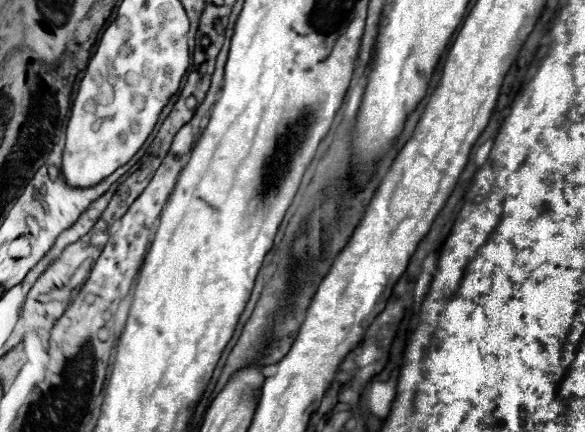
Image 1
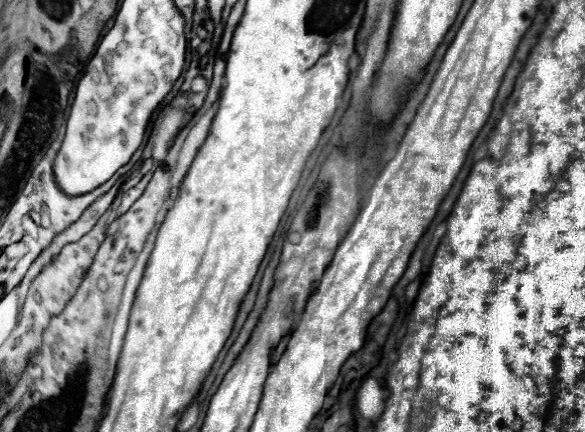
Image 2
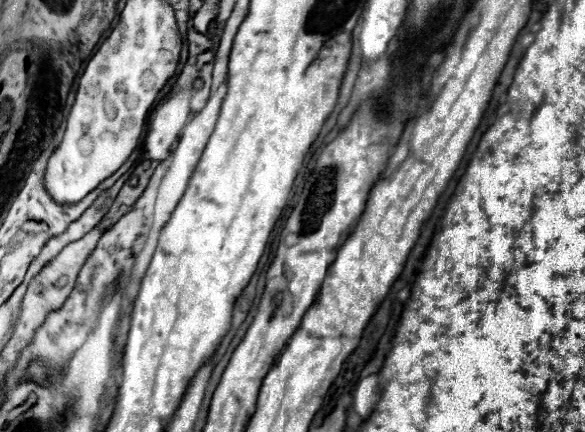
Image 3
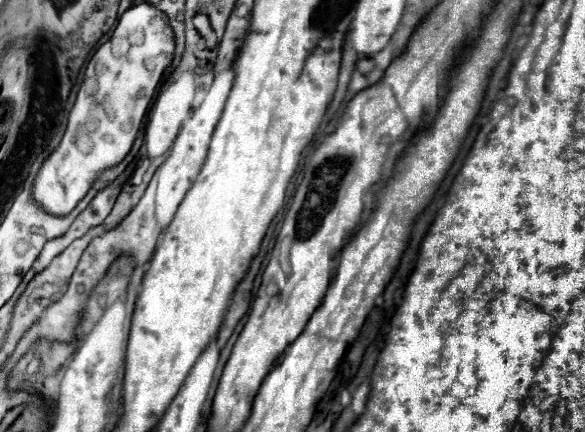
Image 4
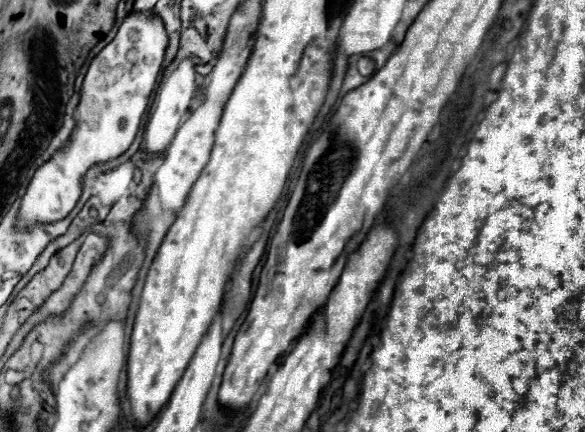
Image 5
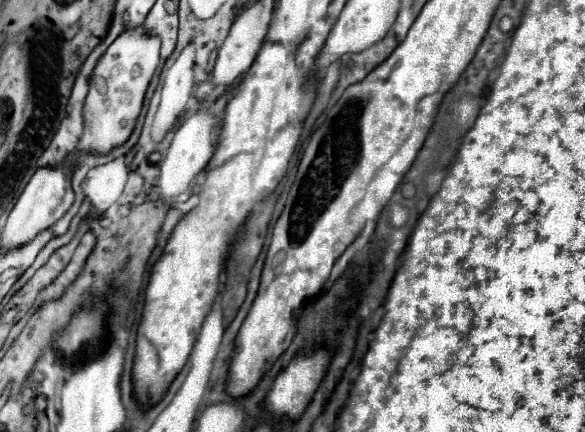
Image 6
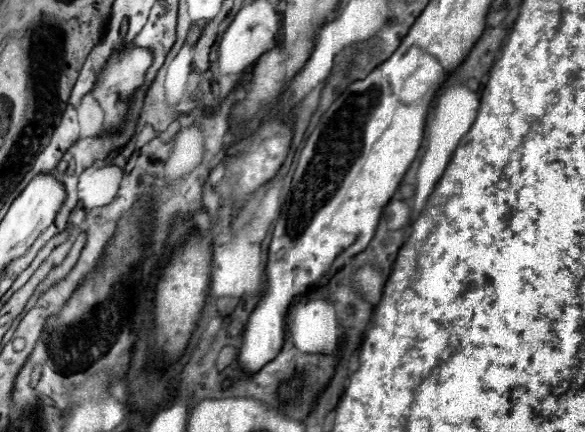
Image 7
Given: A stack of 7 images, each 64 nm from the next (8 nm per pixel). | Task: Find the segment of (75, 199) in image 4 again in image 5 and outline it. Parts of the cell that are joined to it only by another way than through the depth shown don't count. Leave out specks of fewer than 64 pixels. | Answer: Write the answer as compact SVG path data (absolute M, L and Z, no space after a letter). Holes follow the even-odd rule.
M130 14L124 24L120 26L116 38L90 62L88 74L84 78L82 84L82 96L80 96L80 104L76 108L76 130L72 132L70 142L66 144L64 150L60 150L58 154L54 154L48 162L44 162L36 174L32 176L26 194L20 200L20 208L16 214L16 228L18 230L32 230L36 224L50 224L56 220L62 220L68 216L68 212L74 208L74 204L80 198L82 192L82 174L96 162L106 162L112 160L116 156L120 156L124 150L128 150L128 146L132 144L138 128L140 128L140 120L146 112L146 106L150 102L150 94L154 90L156 78L160 74L162 68L162 60L164 60L164 50L168 44L168 36L164 30L164 24L160 22L160 18L150 18L150 14Z

